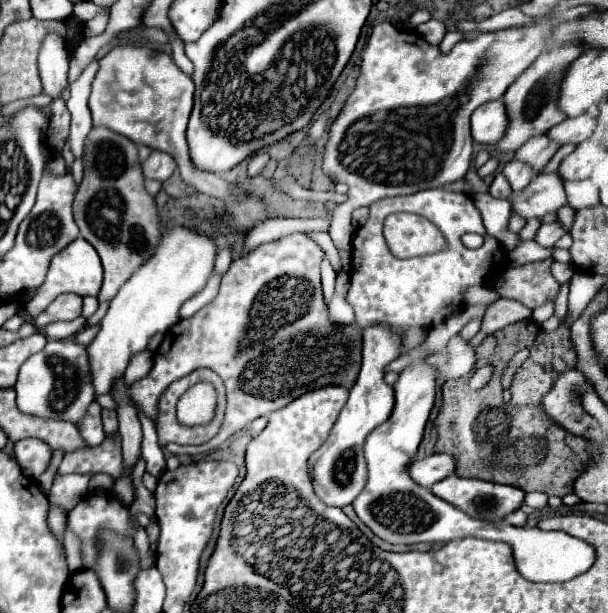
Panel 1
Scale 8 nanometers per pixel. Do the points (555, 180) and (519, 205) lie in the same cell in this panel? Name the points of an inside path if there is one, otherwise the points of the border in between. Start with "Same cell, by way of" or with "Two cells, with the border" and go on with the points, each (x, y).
Same cell, by way of (532, 209)

